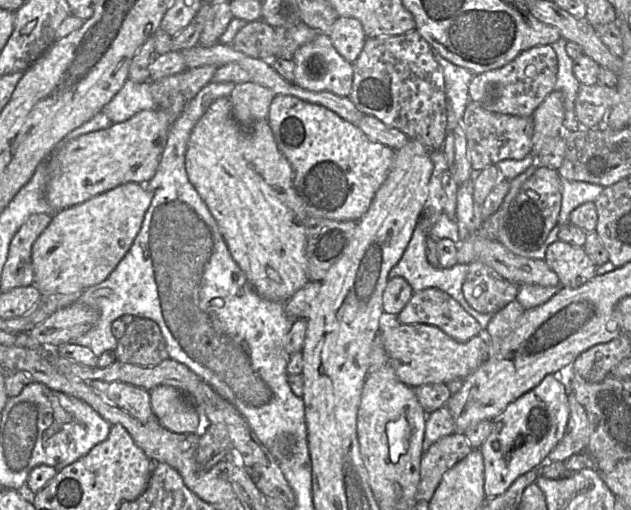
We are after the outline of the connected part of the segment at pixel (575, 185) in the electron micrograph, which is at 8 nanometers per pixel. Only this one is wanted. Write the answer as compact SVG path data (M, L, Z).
M561 178L562 200L557 223L561 226L568 222L569 215L576 207L595 200L601 194L604 187L599 184L573 181Z

